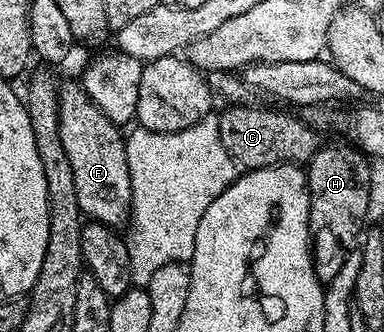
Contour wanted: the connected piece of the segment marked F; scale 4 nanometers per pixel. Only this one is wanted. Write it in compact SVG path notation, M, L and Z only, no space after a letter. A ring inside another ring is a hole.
M63 82L58 88L60 141L72 164L76 180L76 197L87 220L118 229L129 220L132 181L128 173L126 140L119 124L113 123L90 99L81 82Z

